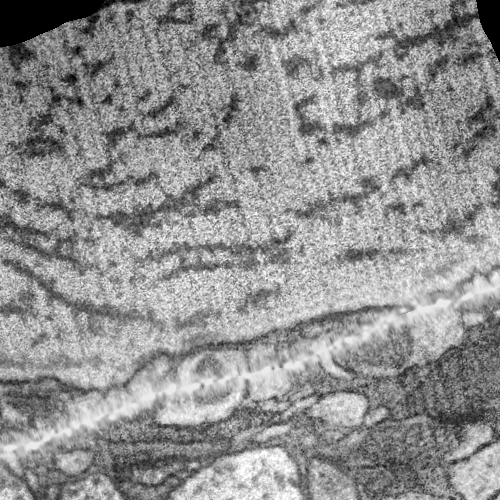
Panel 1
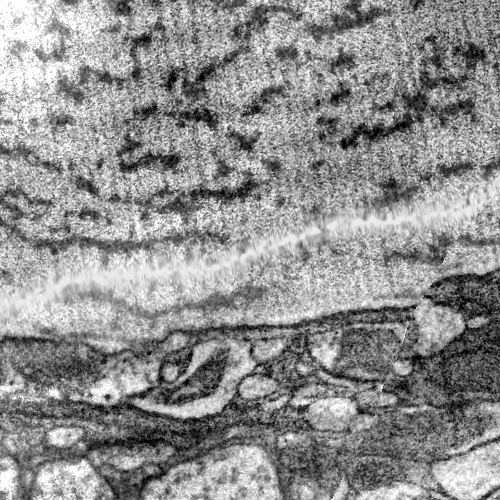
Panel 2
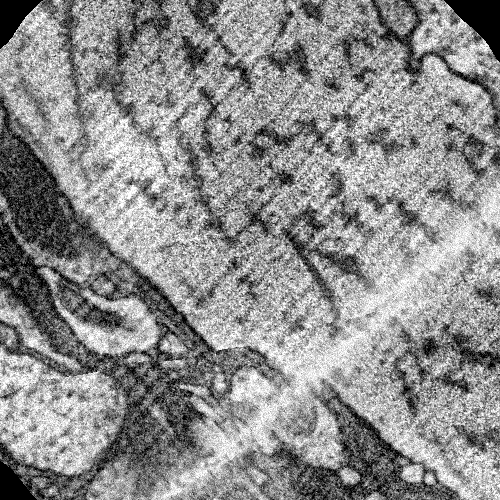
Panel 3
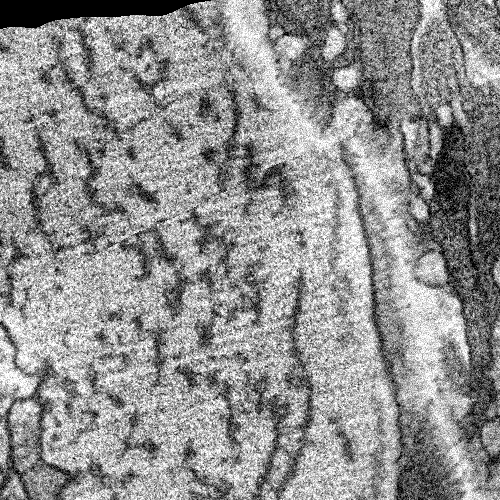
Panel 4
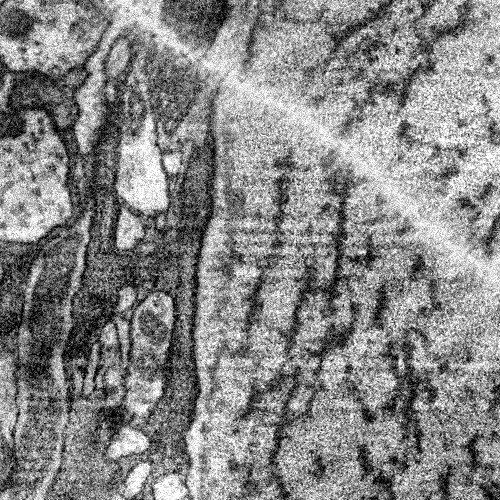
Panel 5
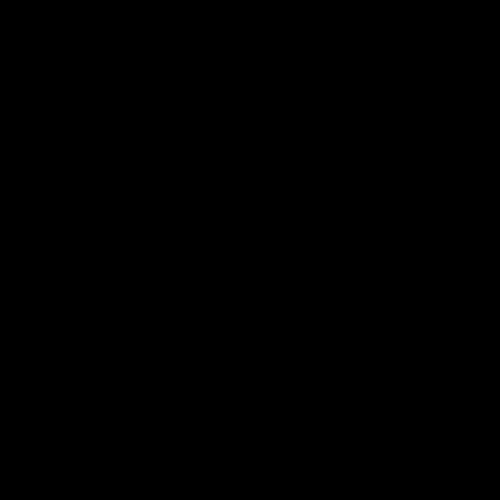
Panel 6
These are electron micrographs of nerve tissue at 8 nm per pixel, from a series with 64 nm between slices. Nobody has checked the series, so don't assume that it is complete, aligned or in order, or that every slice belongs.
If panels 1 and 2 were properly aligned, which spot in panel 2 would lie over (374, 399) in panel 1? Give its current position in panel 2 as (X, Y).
(361, 408)

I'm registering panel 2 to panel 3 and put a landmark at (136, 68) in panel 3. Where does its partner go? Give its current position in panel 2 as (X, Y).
(3, 205)

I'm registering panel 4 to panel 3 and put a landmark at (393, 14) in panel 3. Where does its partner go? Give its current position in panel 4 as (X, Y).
(31, 426)

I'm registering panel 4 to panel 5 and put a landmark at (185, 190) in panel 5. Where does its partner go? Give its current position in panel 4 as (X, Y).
(400, 333)

